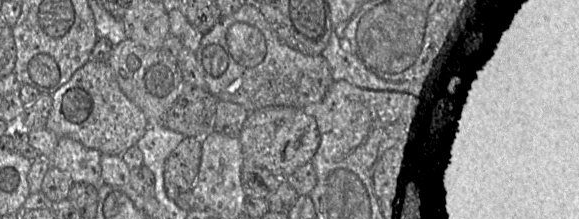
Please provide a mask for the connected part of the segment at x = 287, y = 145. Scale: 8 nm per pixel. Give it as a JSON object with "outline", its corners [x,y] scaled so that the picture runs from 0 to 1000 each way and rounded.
{"outline":[[[461,489],[434,507],[416,589],[413,639],[416,653],[421,740],[461,772],[484,817],[494,817],[516,763],[537,731],[553,658],[553,607],[546,548],[528,521],[523,493],[511,489]]]}

